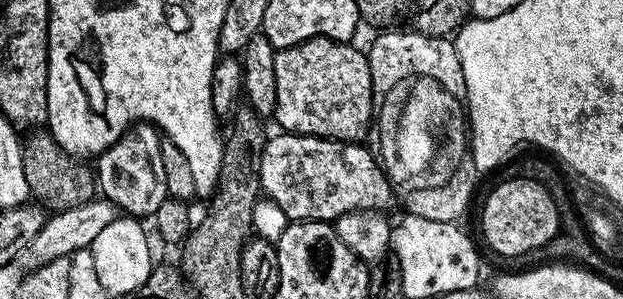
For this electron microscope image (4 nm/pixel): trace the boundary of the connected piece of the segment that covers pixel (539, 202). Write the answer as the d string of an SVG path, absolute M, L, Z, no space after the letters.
M514 176L501 182L485 198L481 206L481 234L494 250L494 255L514 258L538 250L557 237L563 226L562 211L551 192L535 178Z

